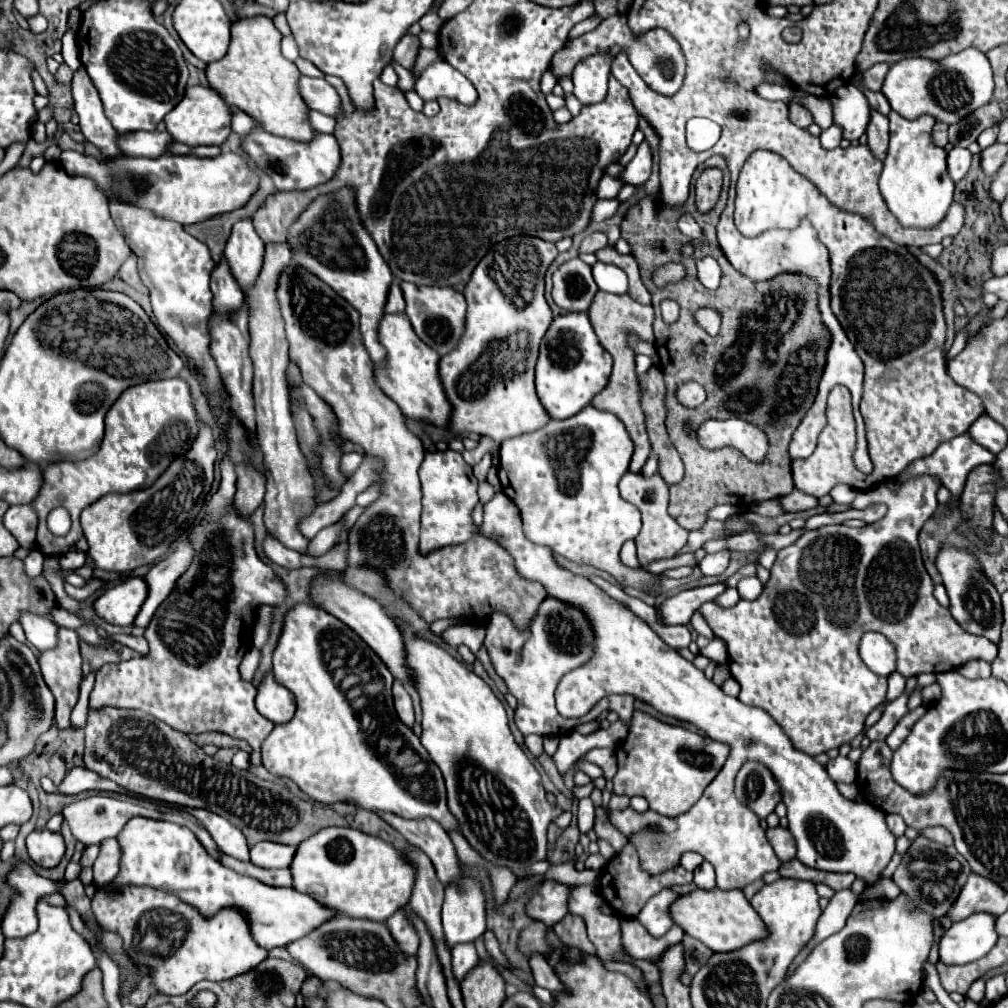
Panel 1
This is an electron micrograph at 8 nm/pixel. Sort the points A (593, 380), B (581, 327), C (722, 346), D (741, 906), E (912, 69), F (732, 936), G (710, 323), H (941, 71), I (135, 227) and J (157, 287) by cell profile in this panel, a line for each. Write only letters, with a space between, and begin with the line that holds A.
A B
C
D F
E H
G
I J

